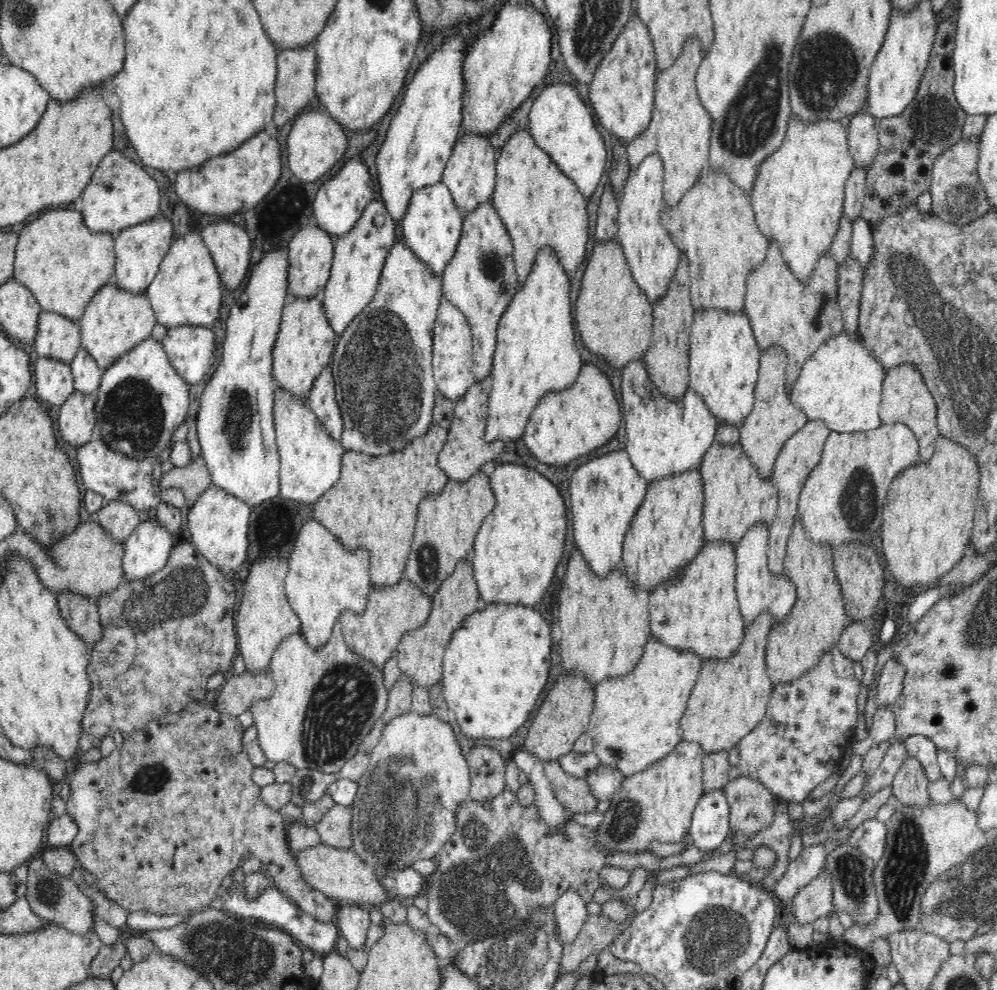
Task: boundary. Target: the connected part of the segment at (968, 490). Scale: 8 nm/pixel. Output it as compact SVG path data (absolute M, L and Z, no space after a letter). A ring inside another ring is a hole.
M941 435L937 438L934 451L928 463L920 461L914 467L898 474L888 486L884 500L881 516L881 556L887 560L888 572L902 588L932 586L938 578L946 576L946 572L966 555L966 544L972 536L981 481L978 454L970 453L966 444L958 444L953 440L950 442L949 438L946 440L946 437Z

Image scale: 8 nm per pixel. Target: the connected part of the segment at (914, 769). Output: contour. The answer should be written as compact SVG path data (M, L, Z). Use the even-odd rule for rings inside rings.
M907 754L892 780L893 801L906 806L926 806L930 800L929 784L920 761Z

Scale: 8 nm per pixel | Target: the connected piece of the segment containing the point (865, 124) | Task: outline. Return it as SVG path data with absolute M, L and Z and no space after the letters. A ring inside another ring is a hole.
M862 110L854 114L849 120L847 132L849 151L855 168L868 169L878 154L879 136L877 135L878 122L869 112Z

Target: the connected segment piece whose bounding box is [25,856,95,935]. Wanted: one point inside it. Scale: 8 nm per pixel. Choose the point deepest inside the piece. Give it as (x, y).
(53, 897)

